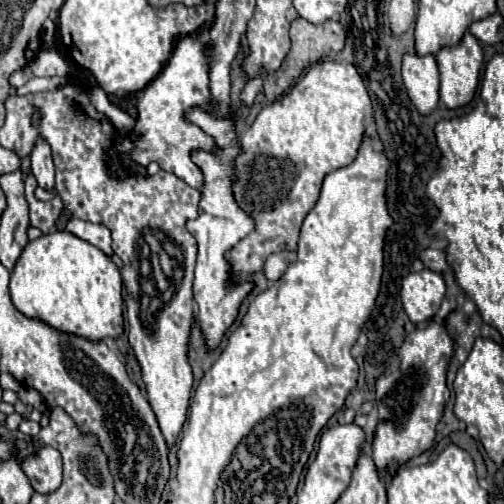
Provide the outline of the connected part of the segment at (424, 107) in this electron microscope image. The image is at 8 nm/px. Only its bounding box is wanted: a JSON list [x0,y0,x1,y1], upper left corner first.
[401,54,439,112]

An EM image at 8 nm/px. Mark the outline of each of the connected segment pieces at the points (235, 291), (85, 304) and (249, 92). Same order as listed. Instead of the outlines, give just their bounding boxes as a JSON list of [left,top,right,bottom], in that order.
[[185,108,253,348],[11,230,123,340],[239,78,261,108]]

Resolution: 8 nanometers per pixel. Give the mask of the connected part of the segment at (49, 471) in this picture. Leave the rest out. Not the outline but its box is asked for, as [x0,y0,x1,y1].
[21,448,61,494]

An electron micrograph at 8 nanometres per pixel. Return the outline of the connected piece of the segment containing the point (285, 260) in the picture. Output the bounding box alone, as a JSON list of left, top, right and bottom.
[263,252,297,282]

